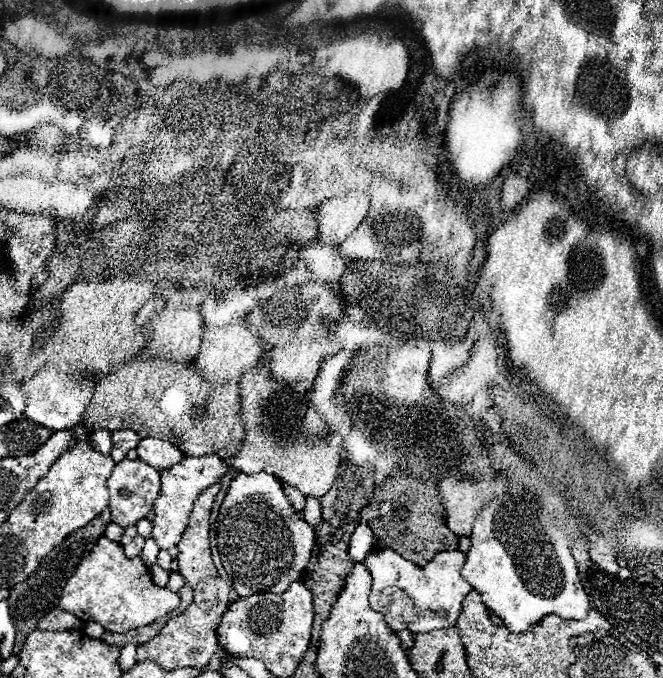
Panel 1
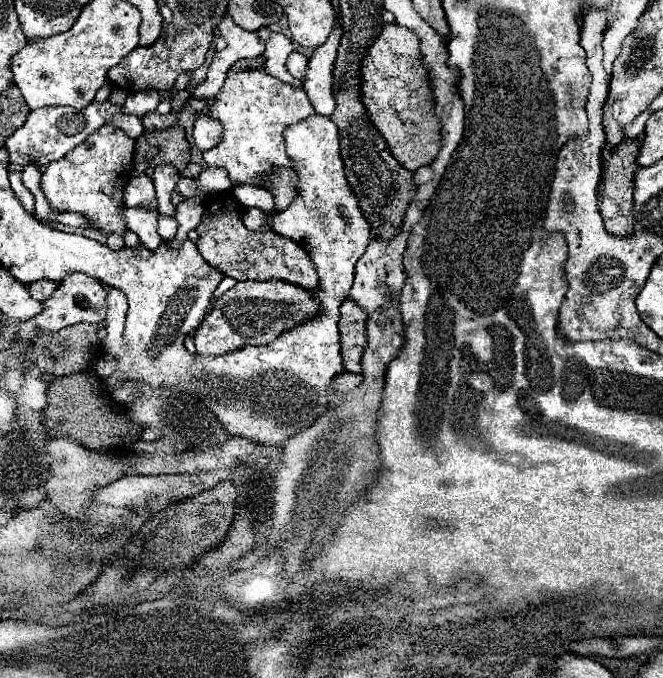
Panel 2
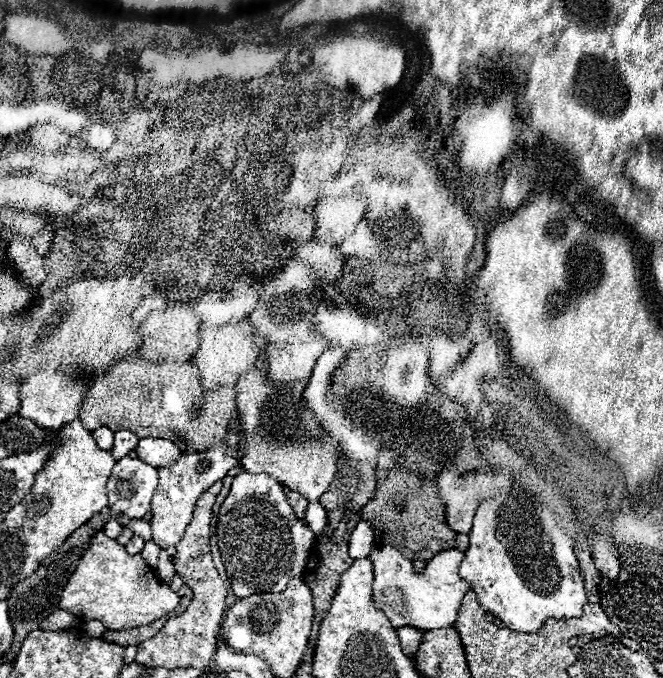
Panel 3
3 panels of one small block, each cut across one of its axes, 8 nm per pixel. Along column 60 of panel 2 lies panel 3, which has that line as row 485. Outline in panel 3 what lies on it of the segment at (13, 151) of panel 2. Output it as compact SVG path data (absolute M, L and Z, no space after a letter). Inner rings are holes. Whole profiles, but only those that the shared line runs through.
M124 456L114 464L108 480L108 508L118 524L132 518L144 518L150 512L150 500L158 488L158 470L138 458Z

